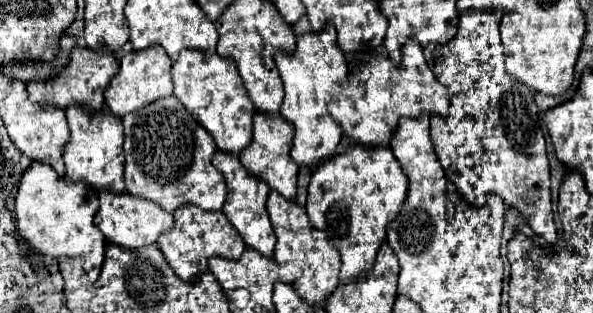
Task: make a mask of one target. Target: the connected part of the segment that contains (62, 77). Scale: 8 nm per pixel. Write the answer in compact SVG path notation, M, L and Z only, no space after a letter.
M73 48L69 54L69 64L59 70L53 78L39 80L33 78L27 82L29 98L37 104L57 104L59 108L67 108L71 102L83 104L89 110L103 108L103 90L109 86L111 78L119 72L119 62L111 50L89 50L89 48Z

